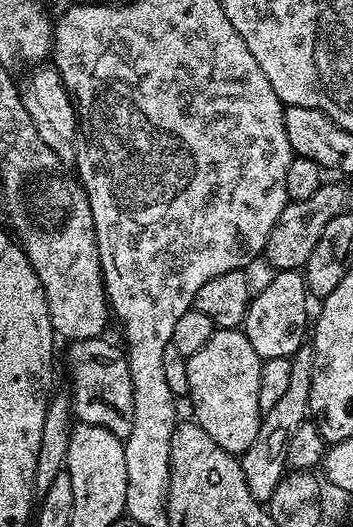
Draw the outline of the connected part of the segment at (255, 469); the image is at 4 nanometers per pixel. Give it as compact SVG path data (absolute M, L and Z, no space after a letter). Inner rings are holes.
M305 346L296 351L291 357L292 369L290 370L290 383L282 394L282 399L274 406L274 410L263 413L258 438L239 457L242 474L246 478L246 486L250 486L250 494L261 502L267 502L278 490L278 482L286 474L286 446L298 430L298 426L306 423L309 415L308 403L310 402L310 382L312 381L312 349Z

